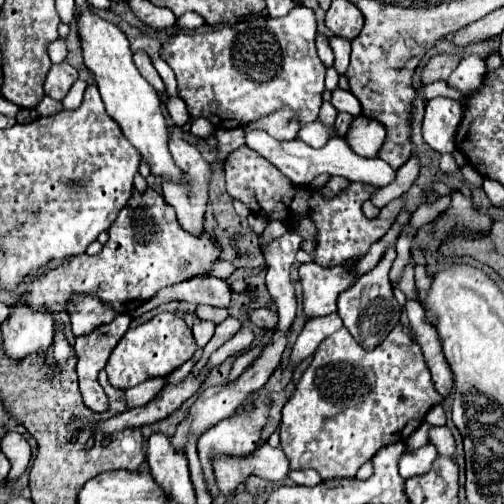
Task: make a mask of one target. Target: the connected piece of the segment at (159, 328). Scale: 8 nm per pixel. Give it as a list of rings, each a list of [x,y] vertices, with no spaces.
[[[160,312],[152,320],[140,324],[136,328],[130,328],[122,336],[122,340],[114,348],[104,370],[108,372],[108,380],[112,380],[112,384],[116,388],[128,390],[148,378],[172,374],[186,360],[192,358],[196,348],[198,348],[198,344],[192,336],[192,330],[186,326],[186,322],[172,312]]]

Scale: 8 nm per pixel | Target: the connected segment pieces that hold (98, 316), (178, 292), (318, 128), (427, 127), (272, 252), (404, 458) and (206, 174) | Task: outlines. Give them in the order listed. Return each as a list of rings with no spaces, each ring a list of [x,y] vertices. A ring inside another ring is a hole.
[[[92,294],[72,296],[68,304],[68,314],[72,320],[74,336],[92,332],[100,324],[110,324],[118,316],[116,310],[112,310],[98,296],[92,296]]]
[[[204,276],[204,278],[192,278],[188,282],[180,282],[176,286],[160,290],[152,300],[146,304],[138,306],[136,310],[130,312],[130,318],[138,318],[152,308],[158,308],[162,304],[182,300],[182,302],[192,302],[192,304],[210,304],[210,306],[222,306],[228,308],[230,304],[230,288],[228,282],[214,278],[214,276]]]
[[[312,122],[312,124],[304,124],[298,132],[298,138],[304,140],[308,146],[312,148],[320,148],[328,142],[328,138],[332,138],[336,132],[334,130],[328,130],[322,122]]]
[[[436,96],[426,106],[426,116],[422,122],[422,138],[436,152],[454,152],[456,130],[462,122],[464,108],[460,102]]]
[[[282,236],[274,242],[270,242],[262,252],[268,264],[266,272],[266,286],[268,292],[278,308],[280,324],[278,330],[286,332],[297,313],[297,300],[292,278],[290,278],[290,266],[294,262],[296,252],[300,250],[300,236]]]
[[[432,444],[414,450],[414,452],[404,452],[398,460],[398,468],[400,468],[400,476],[402,478],[412,478],[412,476],[422,476],[428,474],[432,470],[434,460],[438,458],[438,452]]]
[[[170,140],[168,150],[172,154],[174,164],[188,176],[188,184],[180,184],[180,182],[174,182],[174,180],[162,180],[162,196],[176,210],[180,224],[188,232],[200,234],[202,224],[204,224],[204,210],[206,210],[206,202],[208,202],[208,184],[210,184],[210,178],[212,178],[212,168],[200,156],[200,152],[192,144],[188,144],[184,140]]]

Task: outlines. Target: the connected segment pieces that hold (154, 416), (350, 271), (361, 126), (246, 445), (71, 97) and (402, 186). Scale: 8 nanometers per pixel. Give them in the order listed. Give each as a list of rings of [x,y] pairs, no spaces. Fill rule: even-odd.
[[[200,368],[198,376],[190,374],[178,384],[166,386],[156,398],[152,398],[146,406],[130,408],[128,412],[110,418],[108,422],[102,422],[94,428],[94,432],[104,432],[104,434],[116,434],[118,430],[124,428],[140,428],[144,424],[154,424],[158,420],[168,418],[172,412],[176,412],[190,396],[194,396],[204,380],[208,378],[208,368]]]
[[[354,258],[352,264],[340,264],[334,268],[324,268],[316,262],[308,262],[298,268],[298,276],[304,292],[302,312],[308,320],[336,312],[338,294],[356,284],[358,260],[360,258]]]
[[[366,116],[354,118],[350,124],[350,130],[346,134],[350,148],[356,154],[362,154],[368,158],[378,154],[380,146],[384,144],[384,138],[386,138],[386,128],[378,120],[372,120]]]
[[[258,396],[256,400],[252,400],[252,408],[250,410],[240,410],[236,412],[236,416],[228,418],[228,420],[222,420],[220,424],[208,428],[208,432],[204,432],[198,440],[198,454],[200,454],[200,462],[202,462],[202,468],[204,468],[204,476],[206,476],[206,484],[212,492],[212,496],[216,498],[218,496],[218,490],[216,490],[216,480],[214,480],[214,470],[208,468],[208,462],[214,458],[214,456],[246,456],[250,452],[254,452],[260,444],[260,436],[262,436],[262,428],[266,426],[268,422],[268,414],[270,414],[270,404],[272,400],[268,396]]]
[[[78,80],[78,82],[74,82],[74,86],[72,86],[72,88],[70,88],[70,92],[66,94],[66,98],[62,100],[64,108],[66,108],[66,110],[78,108],[78,106],[80,106],[80,102],[82,102],[84,90],[86,90],[86,82],[84,82],[84,80]]]
[[[412,156],[398,172],[396,172],[396,180],[384,188],[380,188],[370,200],[374,202],[374,206],[382,208],[384,204],[388,204],[390,200],[402,196],[404,192],[410,190],[410,186],[416,182],[418,174],[420,174],[420,168],[422,168],[422,160],[418,156]]]

